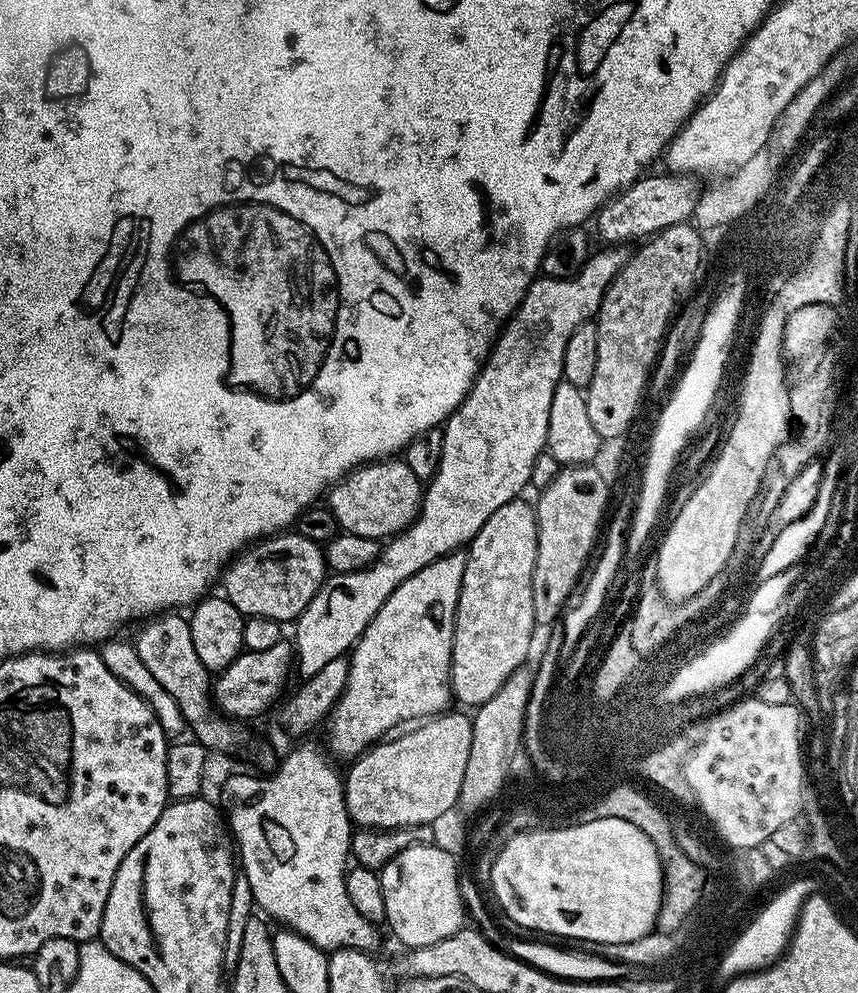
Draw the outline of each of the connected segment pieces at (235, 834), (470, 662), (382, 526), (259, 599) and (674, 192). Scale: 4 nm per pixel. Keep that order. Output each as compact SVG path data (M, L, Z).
M306 742L297 743L300 745L298 745L297 748L281 762L281 764L279 761L279 763L275 765L274 771L271 774L264 774L264 777L262 777L261 780L256 776L232 776L225 782L224 796L228 799L226 823L230 829L230 835L233 841L238 845L239 867L242 869L242 875L246 878L246 882L250 882L250 890L252 891L252 898L255 907L259 909L265 917L271 918L273 921L275 921L274 919L281 920L281 922L284 923L281 925L283 925L285 929L302 934L302 938L314 942L314 946L323 948L324 951L329 954L337 952L339 948L376 950L372 948L376 948L380 944L381 929L377 927L377 925L371 924L366 918L362 918L362 914L358 914L358 910L354 910L354 902L350 902L350 894L346 894L346 886L344 885L344 874L350 867L350 853L352 851L352 833L354 831L354 825L352 819L348 816L348 811L346 810L344 782L341 773L336 773L335 766L337 767L337 765L333 763L330 759L329 753L325 751L323 747L320 749L315 748L312 744L302 743Z
M524 498L506 502L486 518L486 526L467 545L466 570L456 607L456 625L452 635L452 695L464 704L479 706L493 698L503 683L519 668L525 667L532 648L532 631L538 628L534 618L534 562L538 558L538 522L536 510Z
M389 458L355 468L343 480L332 485L326 493L326 507L334 514L337 525L343 531L384 542L400 532L405 532L416 521L416 516L420 513L421 499L422 482L410 471L410 466L406 466L403 458Z
M285 530L249 546L228 563L222 572L223 595L245 616L294 622L310 606L310 598L326 579L324 550L295 530Z
M645 174L635 180L628 188L617 192L607 204L595 213L594 225L600 231L603 243L608 246L624 246L627 240L643 241L657 232L666 230L675 224L682 224L692 219L695 204L698 202L701 189L696 189L691 179L680 174L663 174L651 176Z

